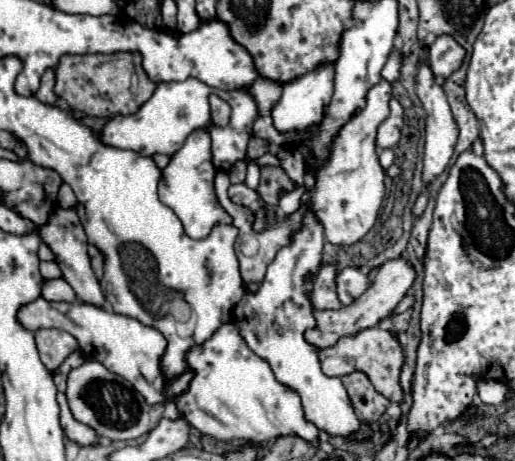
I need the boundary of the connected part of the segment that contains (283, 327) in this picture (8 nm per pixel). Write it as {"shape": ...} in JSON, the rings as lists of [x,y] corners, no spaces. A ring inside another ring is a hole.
{"shape":[[[305,211],[301,225],[291,235],[291,243],[283,247],[277,253],[275,261],[267,267],[267,275],[259,285],[259,291],[245,293],[243,299],[237,303],[233,315],[249,349],[271,365],[279,383],[297,391],[303,401],[305,419],[329,435],[349,439],[359,431],[361,421],[349,401],[347,389],[343,387],[339,377],[327,377],[321,371],[317,347],[307,345],[303,337],[305,329],[315,325],[313,305],[307,299],[307,291],[311,291],[307,273],[317,273],[321,265],[323,243],[323,225],[313,215],[313,211]]]}

